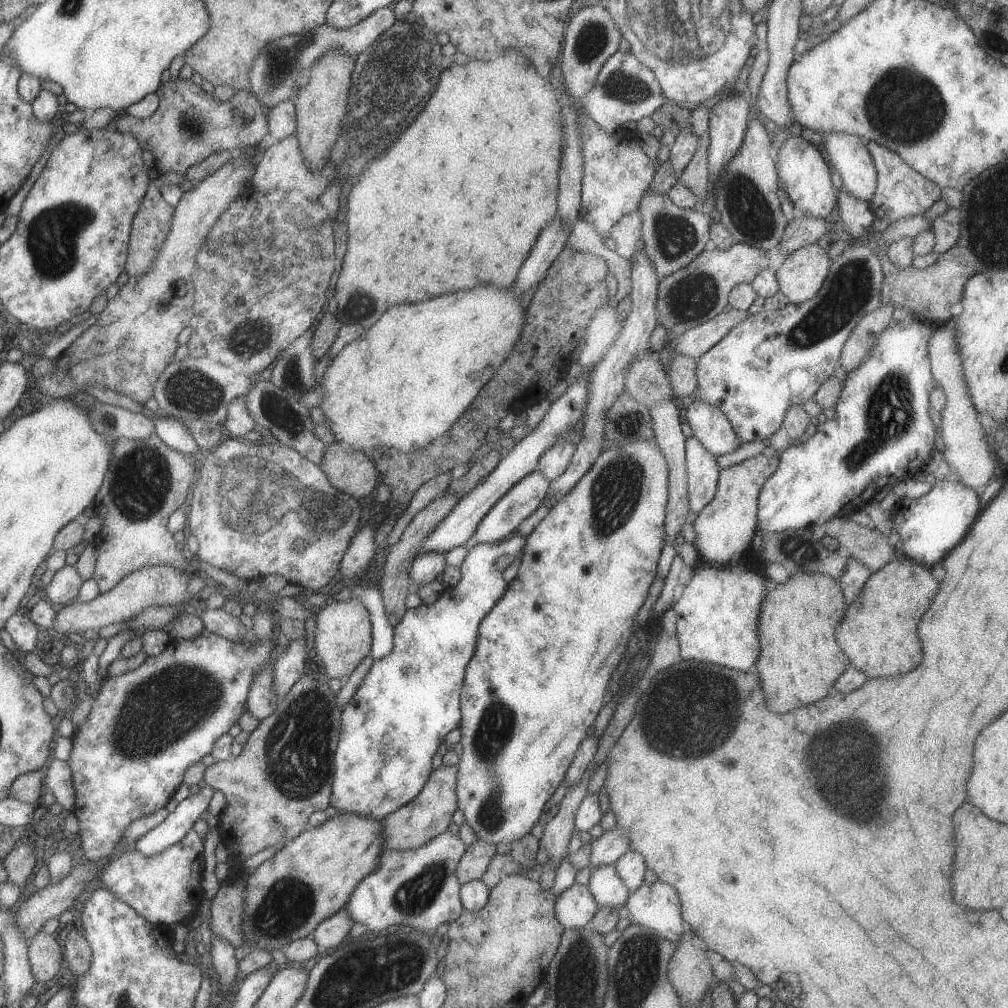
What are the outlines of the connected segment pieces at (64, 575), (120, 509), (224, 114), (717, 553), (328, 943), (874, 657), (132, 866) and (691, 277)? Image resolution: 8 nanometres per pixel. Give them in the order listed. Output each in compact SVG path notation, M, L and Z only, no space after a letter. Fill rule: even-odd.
M65 565L54 574L45 590L54 606L60 608L78 596L82 584L83 580L75 566Z
M155 433L148 436L146 440L130 440L118 437L114 438L113 442L112 460L110 460L108 472L106 472L98 496L92 504L96 516L101 516L103 519L102 529L93 542L98 550L98 559L92 578L96 580L102 594L112 590L132 572L146 566L172 564L182 567L188 572L198 568L195 562L186 562L184 552L176 548L177 542L174 540L173 533L166 526L170 516L182 504L186 504L190 486L194 486L197 471L196 458L192 454L182 453L166 446Z
M184 78L170 79L157 90L160 106L152 116L138 119L126 112L116 113L106 128L114 132L132 134L143 151L150 151L154 156L154 168L160 173L174 172L185 174L193 165L203 162L214 153L230 151L233 153L256 149L269 138L268 116L270 108L266 107L252 92L236 91L227 102L216 100L212 93L206 93L201 86L196 86L192 80Z
M758 454L748 460L740 459L730 468L720 470L717 492L714 500L702 508L693 523L696 531L695 548L698 551L699 564L711 567L724 567L729 564L735 554L742 554L753 548L754 539L758 535L758 498L764 482L776 472L779 456L766 457Z
M345 907L335 916L320 922L316 930L312 932L311 937L318 944L319 952L323 954L326 950L345 943L352 926L354 926L354 922L352 922L352 918L350 918L350 914Z
M900 554L878 572L871 574L858 598L847 606L845 616L836 628L836 641L842 652L850 660L850 665L864 672L866 676L896 676L914 670L922 662L922 644L918 638L918 622L926 608L932 604L938 592L938 582L934 580L931 568L916 563Z
M190 830L178 844L152 858L144 858L133 846L107 861L106 870L100 874L100 882L102 886L110 888L118 900L132 906L152 924L162 925L165 929L176 922L190 924L205 902L202 887L204 841L197 832Z
M735 243L726 251L703 251L688 266L659 280L658 288L658 325L664 326L672 338L688 332L716 314L724 311L734 286L741 283L751 284L760 272L769 265L768 251L746 244Z

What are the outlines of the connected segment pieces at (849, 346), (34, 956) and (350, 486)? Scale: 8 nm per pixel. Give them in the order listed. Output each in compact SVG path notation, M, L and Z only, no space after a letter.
M883 304L878 310L866 314L858 326L852 330L841 353L840 365L846 372L858 368L868 358L870 350L878 344L878 338L892 324L894 311L892 304Z
M38 932L30 940L28 948L28 962L38 982L52 984L60 975L64 943L46 932Z
M342 442L328 444L325 448L321 468L336 490L358 500L374 492L379 474L371 456Z

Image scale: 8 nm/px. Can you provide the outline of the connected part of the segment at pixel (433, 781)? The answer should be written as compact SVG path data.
M442 765L434 770L424 788L409 804L398 808L382 820L382 848L386 850L414 849L430 842L448 830L452 816L458 810L458 767Z

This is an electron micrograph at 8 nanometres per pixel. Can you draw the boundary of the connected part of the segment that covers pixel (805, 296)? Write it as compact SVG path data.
M817 243L790 252L775 273L778 292L795 305L810 300L822 288L832 262Z

